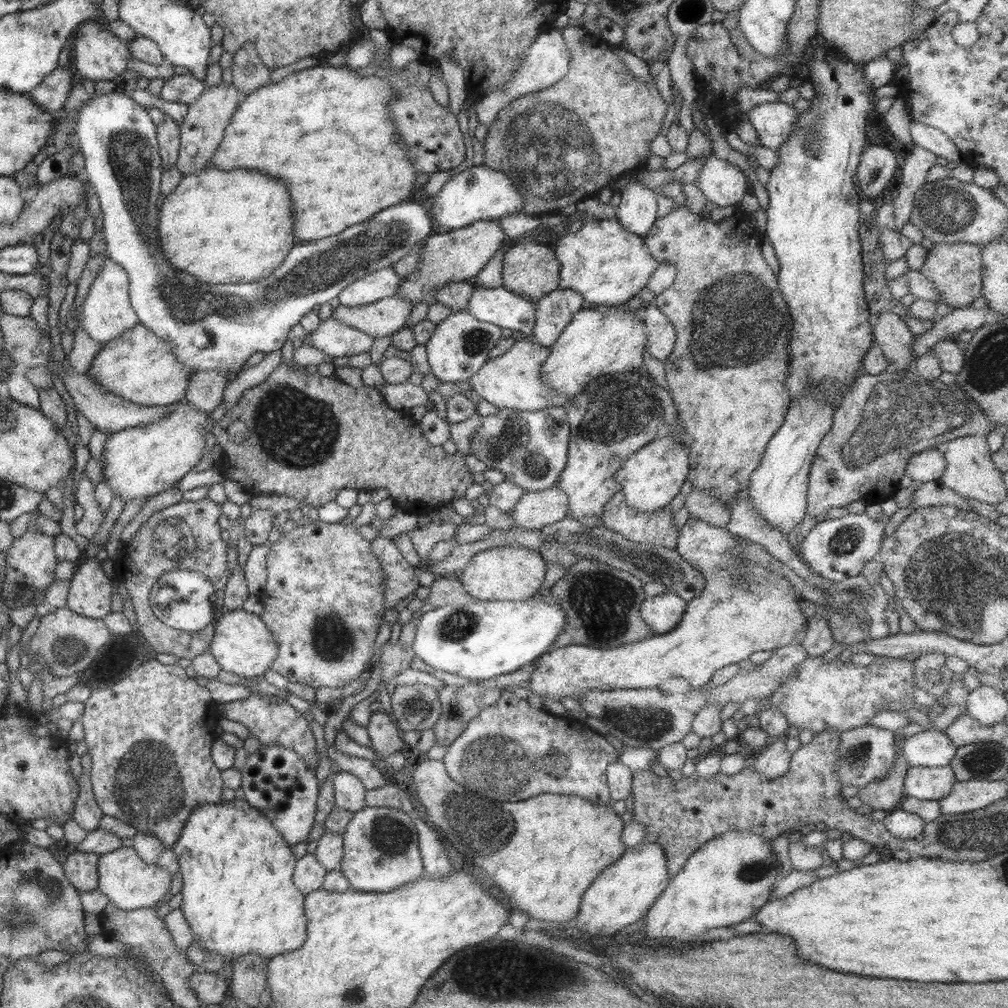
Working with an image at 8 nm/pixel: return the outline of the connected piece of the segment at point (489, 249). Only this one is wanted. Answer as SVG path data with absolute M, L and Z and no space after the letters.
M498 219L477 220L468 226L448 230L447 233L427 237L417 269L412 275L403 278L395 292L396 298L406 298L412 304L430 301L428 290L450 286L452 282L469 281L486 266L494 253L506 240Z

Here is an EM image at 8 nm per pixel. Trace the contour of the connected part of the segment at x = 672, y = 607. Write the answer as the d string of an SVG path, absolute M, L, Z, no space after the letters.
M666 591L658 596L645 597L641 607L642 618L654 634L670 632L682 620L688 603L674 592Z

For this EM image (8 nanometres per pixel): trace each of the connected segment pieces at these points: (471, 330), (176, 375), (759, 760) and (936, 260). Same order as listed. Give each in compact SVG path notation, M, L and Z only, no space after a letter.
M453 311L436 326L430 341L424 345L432 374L444 384L468 381L488 362L490 352L496 347L500 338L503 338L502 330L490 322L476 320L476 317L469 312Z
M142 324L106 343L92 359L88 375L114 396L144 406L169 406L186 401L192 376L170 352L170 343L156 338L154 332Z
M779 737L755 754L753 768L766 778L777 779L788 772L790 761L791 753L786 749L786 740Z
M933 243L927 259L919 270L938 289L943 302L955 309L968 307L980 296L983 289L983 247L970 243Z

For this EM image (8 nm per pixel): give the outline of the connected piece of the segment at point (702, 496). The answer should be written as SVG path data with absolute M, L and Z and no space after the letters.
M692 489L686 496L685 506L692 517L724 528L731 519L731 510L706 489Z

